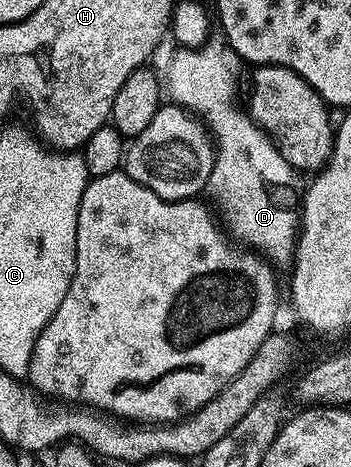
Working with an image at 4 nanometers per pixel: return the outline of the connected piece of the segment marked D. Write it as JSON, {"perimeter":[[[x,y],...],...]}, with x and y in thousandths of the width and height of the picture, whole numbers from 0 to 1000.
{"perimeter":[[[587,94],[570,105],[507,105],[507,116],[481,133],[481,176],[476,167],[476,201],[496,221],[527,229],[558,244],[604,283],[613,300],[613,340],[607,366],[595,379],[601,407],[618,413],[624,430],[641,445],[670,484],[672,497],[712,529],[758,546],[789,542],[792,563],[821,563],[835,550],[852,499],[852,407],[846,415],[849,375],[823,355],[818,343],[789,323],[786,308],[718,259],[695,233],[675,229],[675,139],[681,126],[672,111],[650,94],[607,99]]]}

